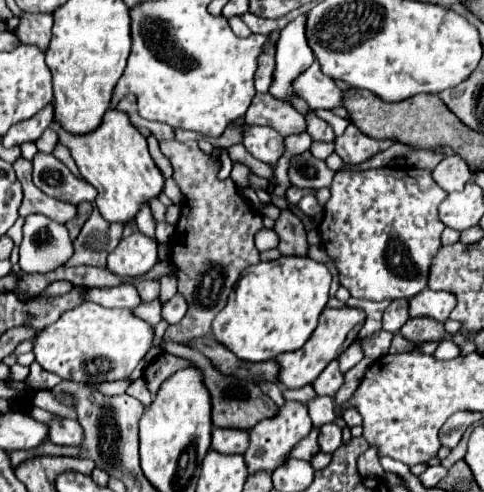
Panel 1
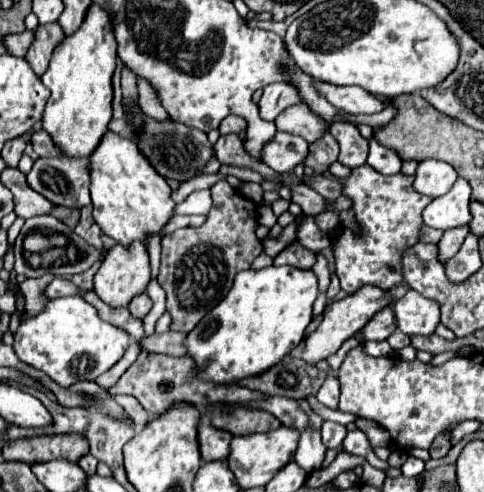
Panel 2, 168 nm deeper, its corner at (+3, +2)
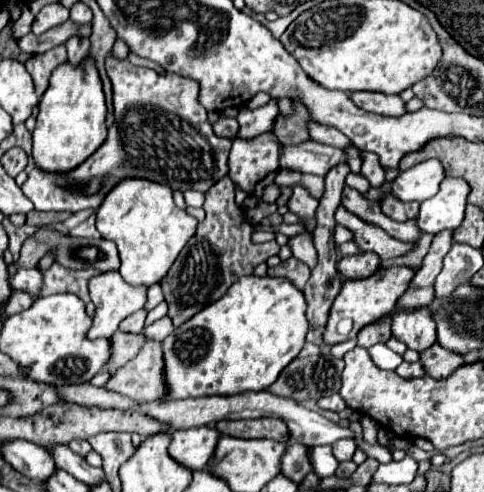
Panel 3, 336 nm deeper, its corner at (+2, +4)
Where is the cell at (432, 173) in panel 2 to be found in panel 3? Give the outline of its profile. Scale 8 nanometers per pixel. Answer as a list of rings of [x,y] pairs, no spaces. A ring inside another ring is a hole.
[[[427,159],[409,171],[397,175],[391,185],[391,193],[403,201],[425,201],[437,195],[441,181],[445,179],[443,165],[439,159]]]

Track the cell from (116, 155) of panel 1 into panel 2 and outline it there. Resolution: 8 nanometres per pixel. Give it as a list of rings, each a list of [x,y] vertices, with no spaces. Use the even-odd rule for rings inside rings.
[[[112,131],[102,137],[102,145],[90,155],[90,161],[94,221],[100,225],[102,233],[124,247],[130,247],[136,239],[148,247],[148,237],[162,235],[164,225],[174,217],[176,203],[170,197],[172,189],[166,179],[154,171],[142,153],[138,153],[132,139],[120,137]]]

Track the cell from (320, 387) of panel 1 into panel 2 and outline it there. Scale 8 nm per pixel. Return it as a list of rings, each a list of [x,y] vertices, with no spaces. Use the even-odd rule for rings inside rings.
[[[330,375],[330,377],[324,381],[322,389],[316,393],[316,399],[318,399],[322,405],[330,407],[330,409],[338,409],[338,395],[340,395],[338,379],[336,379],[334,375]]]

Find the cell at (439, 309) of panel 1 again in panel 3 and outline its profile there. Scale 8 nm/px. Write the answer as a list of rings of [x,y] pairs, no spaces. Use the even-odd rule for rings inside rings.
[[[419,309],[419,311],[395,311],[393,323],[391,323],[393,337],[403,341],[409,349],[425,351],[431,347],[435,339],[435,321],[431,319],[431,309]]]

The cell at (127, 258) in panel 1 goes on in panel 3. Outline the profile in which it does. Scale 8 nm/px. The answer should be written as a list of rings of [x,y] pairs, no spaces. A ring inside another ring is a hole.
[[[107,271],[91,277],[89,293],[97,307],[93,327],[87,333],[89,339],[109,339],[117,331],[119,323],[141,309],[147,301],[147,287],[131,287],[119,271]]]

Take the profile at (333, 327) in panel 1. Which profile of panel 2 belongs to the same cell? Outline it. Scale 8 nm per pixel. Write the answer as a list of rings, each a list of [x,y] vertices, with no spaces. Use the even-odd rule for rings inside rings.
[[[364,285],[362,289],[358,289],[358,291],[352,293],[352,295],[346,295],[346,297],[340,299],[340,301],[328,303],[328,305],[324,307],[324,313],[318,315],[316,319],[312,319],[312,323],[308,325],[308,335],[302,339],[302,345],[298,345],[298,349],[294,349],[294,353],[290,353],[290,355],[300,357],[300,359],[310,361],[312,365],[316,365],[320,359],[326,359],[326,357],[330,357],[334,351],[338,351],[340,345],[342,345],[348,337],[356,335],[356,333],[362,329],[362,325],[366,325],[366,321],[370,321],[370,317],[372,317],[374,313],[378,313],[378,311],[384,309],[384,307],[388,307],[388,305],[390,305],[390,299],[392,299],[390,291],[378,289],[378,287],[374,287],[374,285]]]

